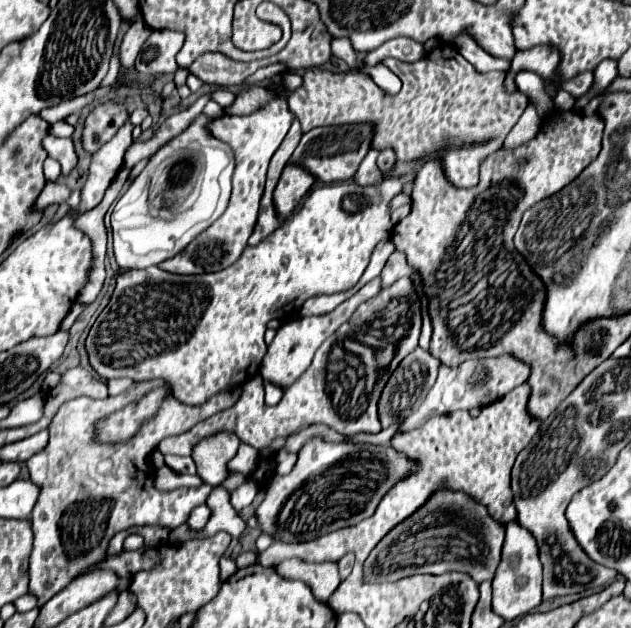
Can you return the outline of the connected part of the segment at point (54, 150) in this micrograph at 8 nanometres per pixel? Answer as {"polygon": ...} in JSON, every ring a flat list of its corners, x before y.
{"polygon":[[48,134,48,136,44,138,44,146,46,146,48,156,60,162,60,166,62,166,62,174,64,174,64,176,68,176,68,174,76,168,78,156,76,156,72,138,58,138,58,136]]}

